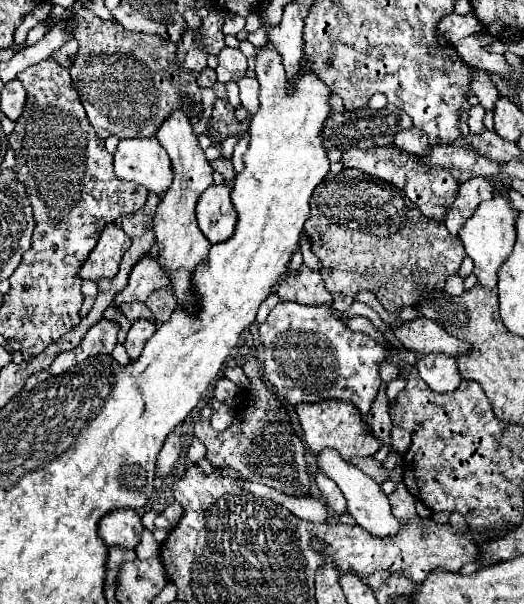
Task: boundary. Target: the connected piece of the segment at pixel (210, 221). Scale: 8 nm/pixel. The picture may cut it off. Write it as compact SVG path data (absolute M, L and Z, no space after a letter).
M221 183L205 189L197 201L197 225L209 243L223 243L235 231L237 213L229 195L231 187Z

